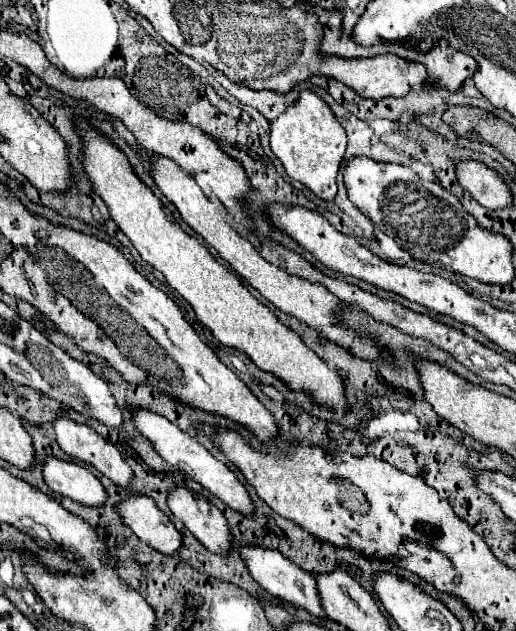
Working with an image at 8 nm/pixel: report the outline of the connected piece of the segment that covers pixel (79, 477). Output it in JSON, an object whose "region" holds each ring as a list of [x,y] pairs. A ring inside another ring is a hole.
{"region":[[[48,454],[42,462],[42,476],[50,490],[68,496],[86,506],[100,506],[106,500],[106,492],[98,478],[84,466],[60,460]]]}

